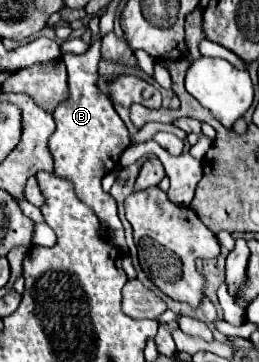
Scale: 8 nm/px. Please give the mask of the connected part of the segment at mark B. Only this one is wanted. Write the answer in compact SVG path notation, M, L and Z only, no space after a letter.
M66 54L64 64L68 68L68 88L70 96L58 104L53 112L56 130L48 140L50 154L54 158L54 174L66 180L72 180L74 192L78 200L82 200L88 208L92 208L100 222L104 222L112 230L112 244L124 254L128 254L128 246L124 240L124 228L116 212L116 200L106 194L100 186L100 180L118 166L122 152L130 144L128 128L114 110L112 102L96 88L98 76L98 60L90 60L88 54Z

